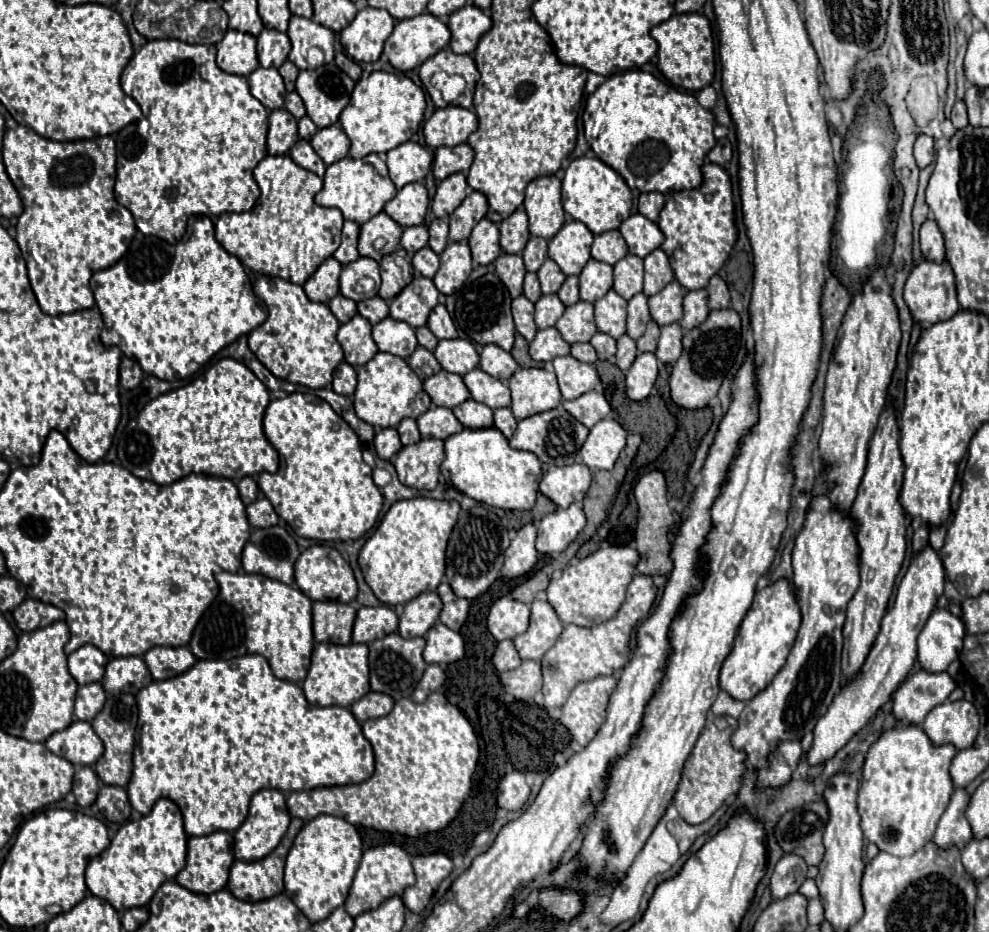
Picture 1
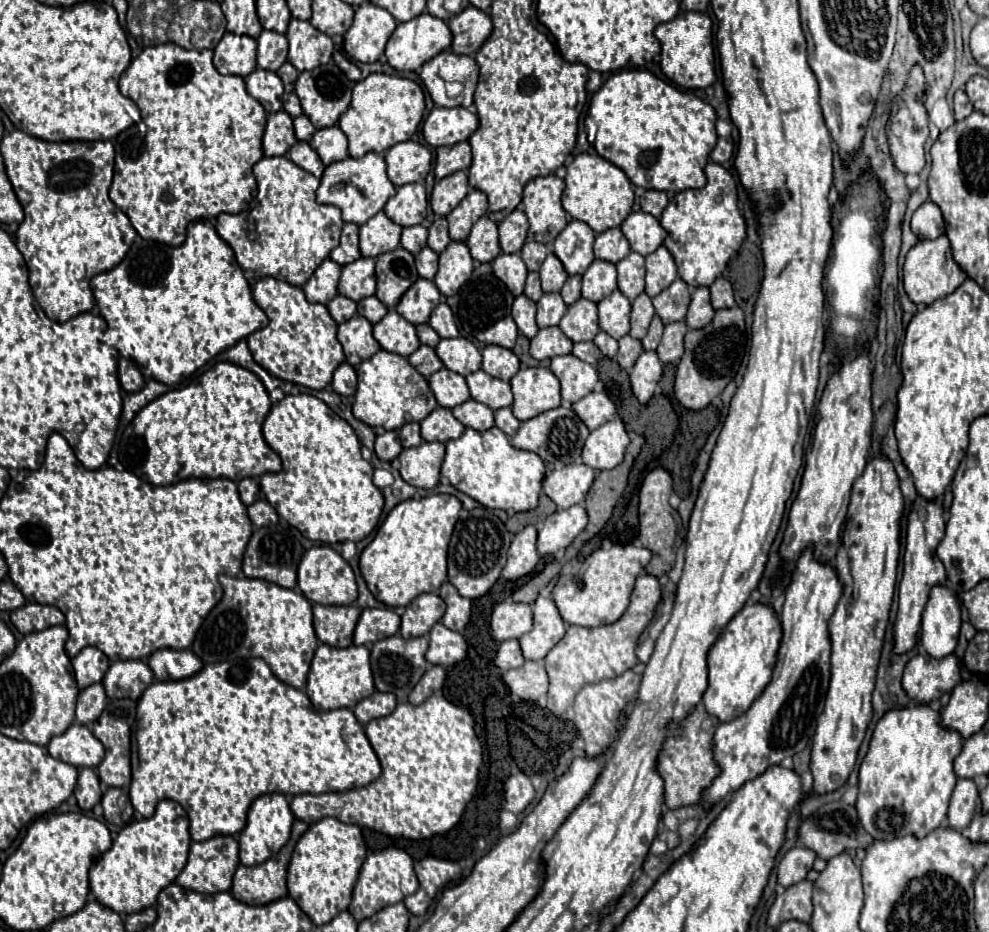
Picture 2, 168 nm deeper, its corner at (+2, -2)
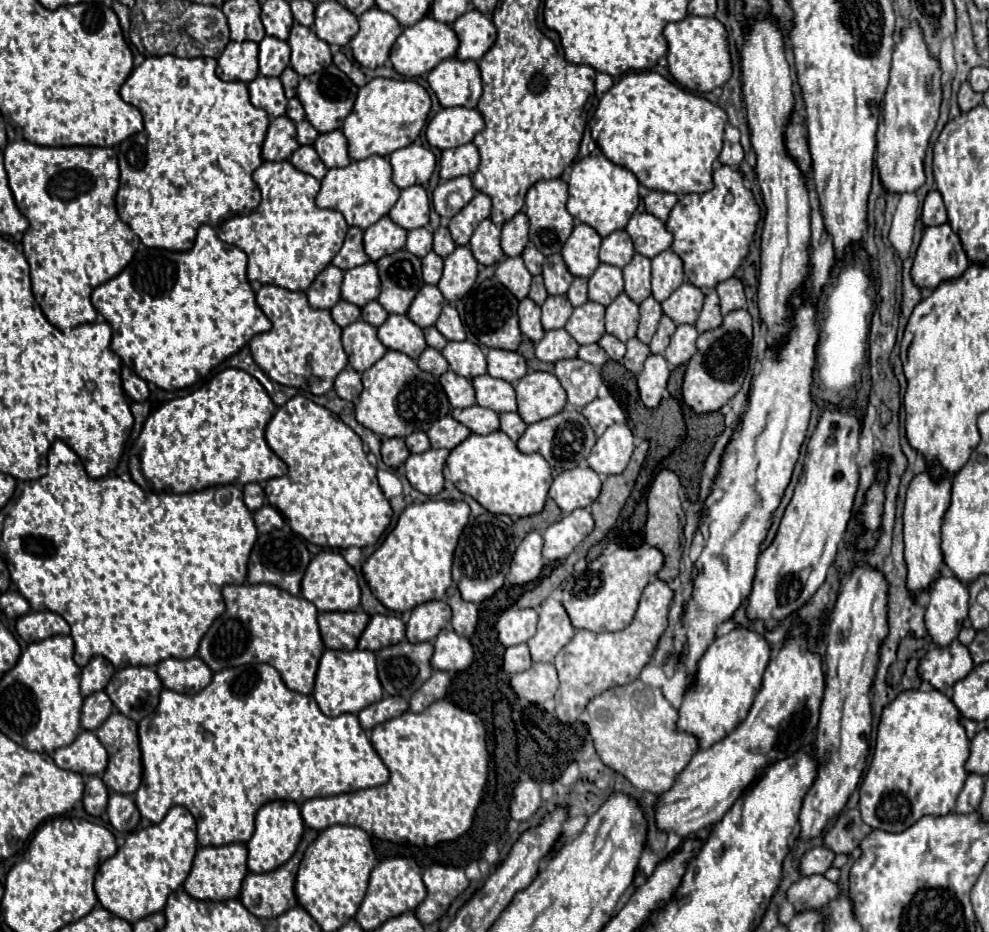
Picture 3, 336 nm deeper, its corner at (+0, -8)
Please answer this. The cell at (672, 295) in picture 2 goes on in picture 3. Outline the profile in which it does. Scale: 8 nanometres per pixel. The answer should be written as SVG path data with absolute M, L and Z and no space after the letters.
M684 281L664 303L662 309L676 325L682 323L694 323L698 319L698 313L704 305L704 293L702 289L694 287L692 283Z

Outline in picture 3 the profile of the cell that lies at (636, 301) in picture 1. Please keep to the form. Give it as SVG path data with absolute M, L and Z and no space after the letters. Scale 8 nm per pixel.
M648 297L648 299L644 299L640 303L640 325L638 325L636 337L642 343L646 343L646 345L650 343L652 335L656 333L660 317L662 317L662 307L660 307L660 303L654 297Z

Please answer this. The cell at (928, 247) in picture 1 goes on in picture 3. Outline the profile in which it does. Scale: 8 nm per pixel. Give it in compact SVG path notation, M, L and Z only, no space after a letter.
M930 191L926 195L924 209L922 209L922 221L926 227L946 223L946 207L944 207L942 195L938 191Z

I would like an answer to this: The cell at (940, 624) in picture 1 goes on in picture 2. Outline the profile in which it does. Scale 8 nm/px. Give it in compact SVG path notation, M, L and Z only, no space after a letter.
M934 587L922 615L920 643L924 651L942 659L954 653L960 633L960 599L948 587Z

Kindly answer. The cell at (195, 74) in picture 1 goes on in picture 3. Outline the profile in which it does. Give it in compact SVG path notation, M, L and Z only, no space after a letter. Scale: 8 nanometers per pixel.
M164 55L164 57L148 57L142 65L138 65L130 77L126 79L126 83L120 89L120 95L126 103L134 105L136 109L140 109L142 117L144 117L144 129L148 135L148 143L146 143L146 159L138 159L134 163L120 163L120 189L116 195L116 209L120 219L130 225L130 229L140 237L140 241L146 247L154 247L154 249L168 249L168 251L188 251L192 247L192 241L196 237L196 231L200 225L220 225L230 217L236 215L248 215L250 211L254 211L260 203L260 189L256 187L256 183L252 181L252 173L256 167L262 165L262 143L266 137L266 129L270 124L270 119L266 115L264 109L258 109L250 103L250 95L248 95L248 87L242 81L222 81L216 77L216 59L210 57L198 57L198 59L180 59L174 55Z

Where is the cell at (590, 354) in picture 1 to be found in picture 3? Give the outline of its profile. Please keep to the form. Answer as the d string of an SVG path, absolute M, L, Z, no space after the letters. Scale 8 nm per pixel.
M596 343L594 345L582 345L580 351L578 351L578 357L592 363L592 365L596 365L596 367L602 367L606 363L606 359L608 359L604 349L600 345L596 345Z

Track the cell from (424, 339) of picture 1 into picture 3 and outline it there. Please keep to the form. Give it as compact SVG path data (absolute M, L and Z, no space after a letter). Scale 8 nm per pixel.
M426 327L424 329L424 337L426 337L426 343L430 345L430 347L434 347L434 349L444 349L446 347L446 343L448 343L448 339L436 329L436 327Z

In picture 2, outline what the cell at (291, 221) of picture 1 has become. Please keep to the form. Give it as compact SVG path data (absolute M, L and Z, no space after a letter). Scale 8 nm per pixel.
M262 157L254 165L254 177L258 195L252 207L238 215L218 215L216 231L232 247L242 269L300 287L338 245L344 227L340 211L314 201L320 179L294 165L288 157Z

